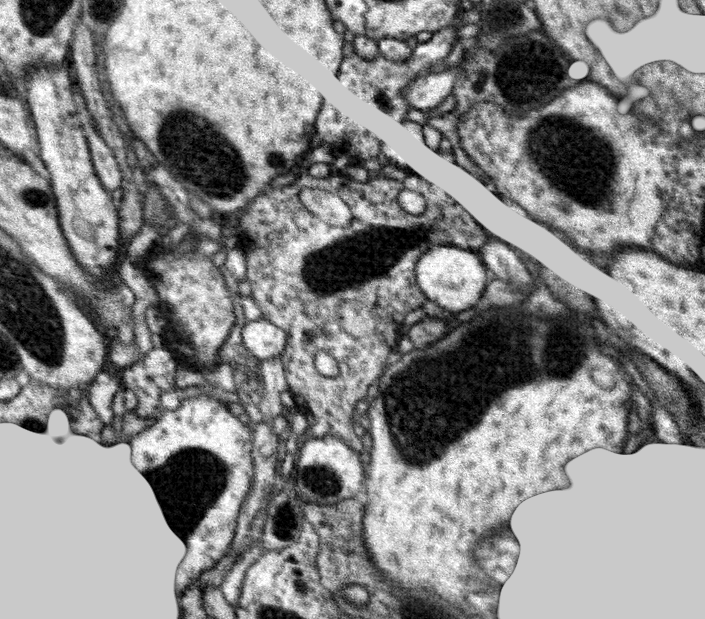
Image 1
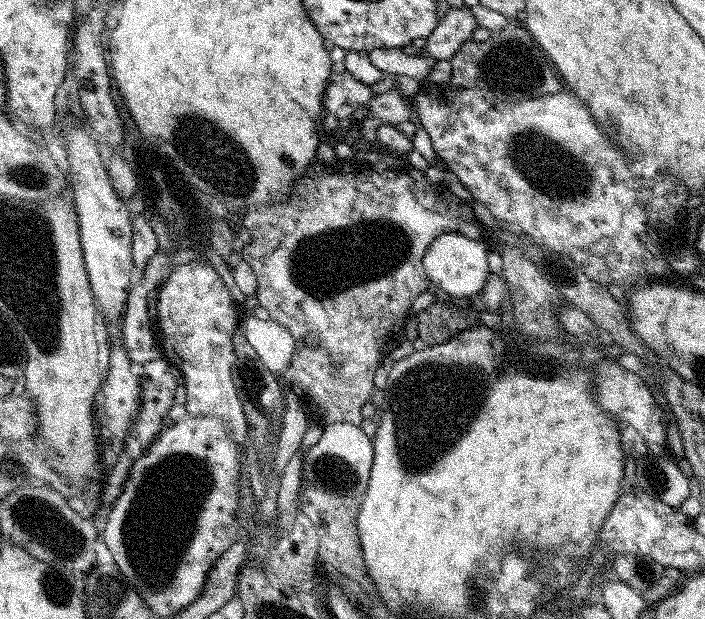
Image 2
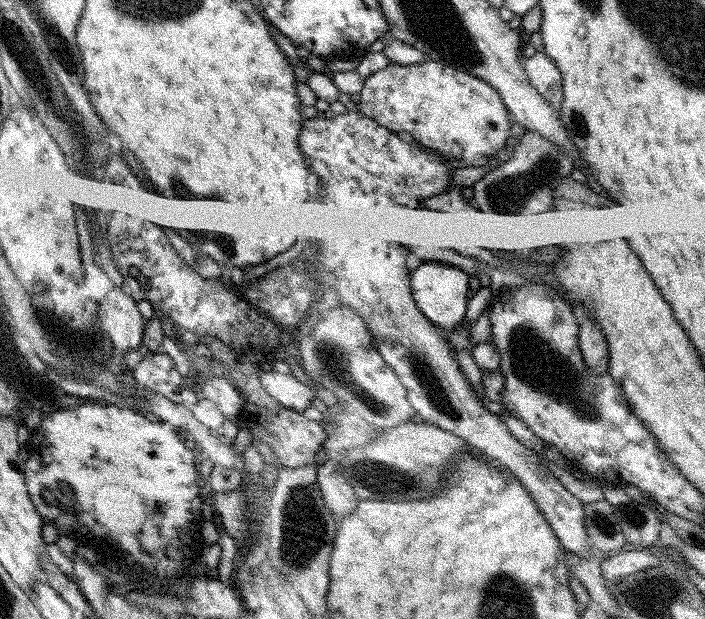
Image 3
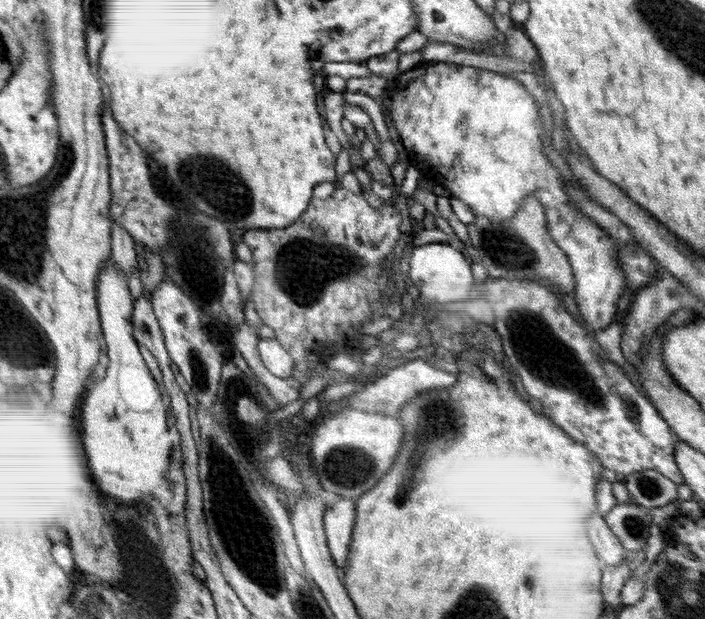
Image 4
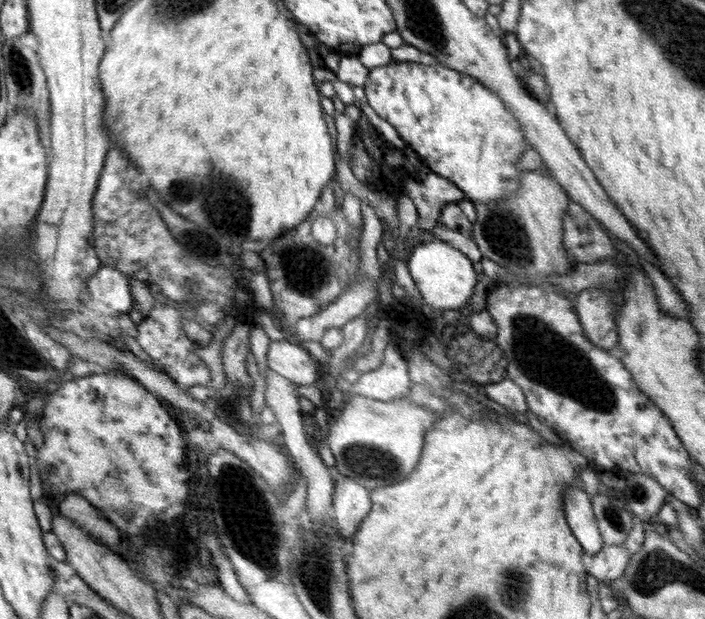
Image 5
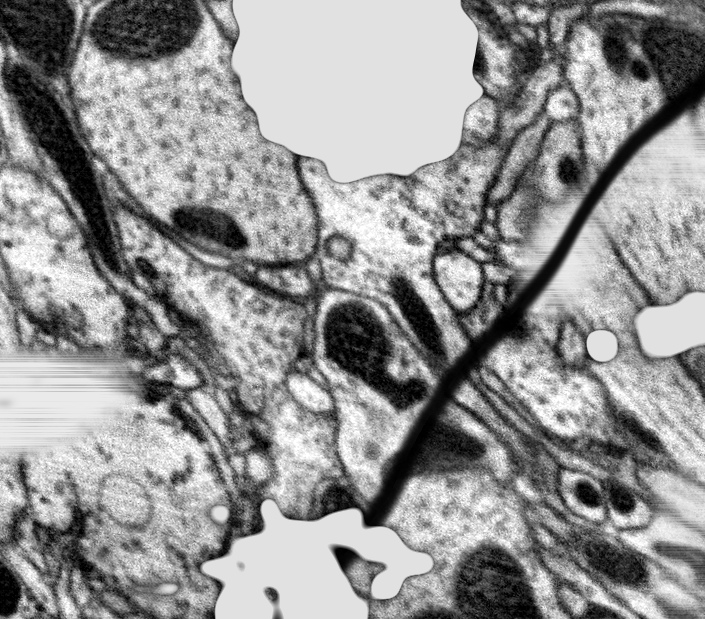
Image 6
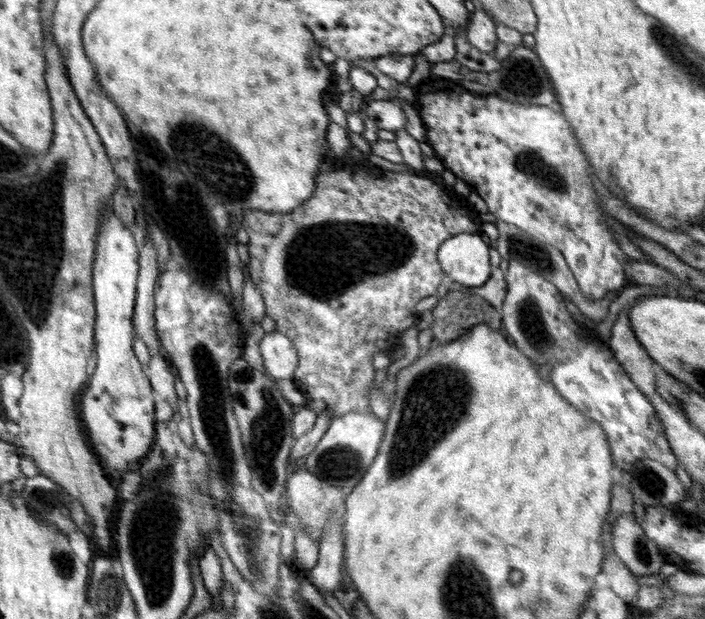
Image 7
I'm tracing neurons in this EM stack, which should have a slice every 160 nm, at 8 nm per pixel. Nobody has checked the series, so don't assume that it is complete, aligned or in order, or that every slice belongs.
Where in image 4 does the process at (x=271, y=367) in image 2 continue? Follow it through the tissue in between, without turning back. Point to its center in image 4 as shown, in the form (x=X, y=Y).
(x=277, y=360)

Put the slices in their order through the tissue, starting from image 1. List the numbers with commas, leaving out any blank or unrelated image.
1, 2, 7, 4, 5, 3, 6

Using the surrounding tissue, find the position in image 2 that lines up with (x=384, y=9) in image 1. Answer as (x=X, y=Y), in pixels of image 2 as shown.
(x=378, y=15)

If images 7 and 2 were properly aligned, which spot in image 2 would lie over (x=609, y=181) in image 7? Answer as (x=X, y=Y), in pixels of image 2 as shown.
(x=619, y=172)

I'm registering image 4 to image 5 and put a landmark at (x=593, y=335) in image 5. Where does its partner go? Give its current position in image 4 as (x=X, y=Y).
(x=585, y=335)

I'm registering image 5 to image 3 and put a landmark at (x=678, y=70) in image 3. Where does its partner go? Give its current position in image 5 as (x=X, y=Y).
(x=677, y=82)

